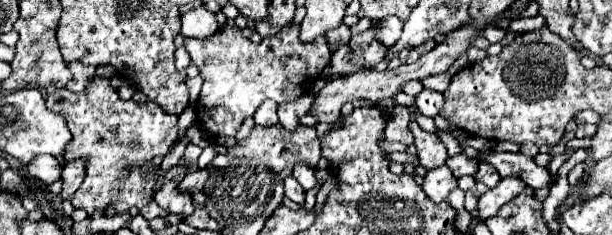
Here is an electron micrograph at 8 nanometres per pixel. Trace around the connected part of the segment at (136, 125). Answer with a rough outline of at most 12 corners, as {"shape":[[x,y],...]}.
{"shape":[[109,79],[59,89],[47,109],[83,159],[73,207],[115,213],[153,199],[153,157],[177,115],[119,99]]}

